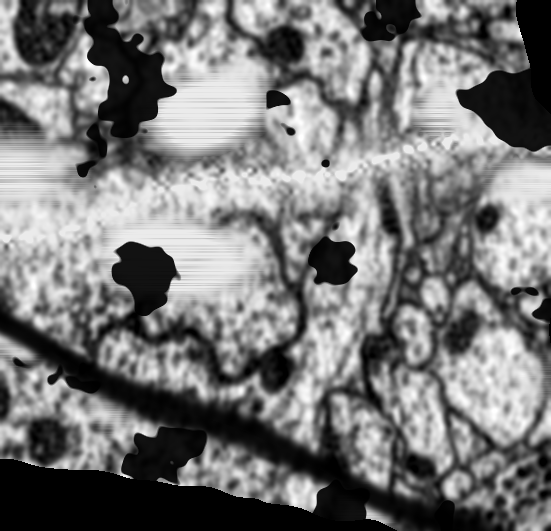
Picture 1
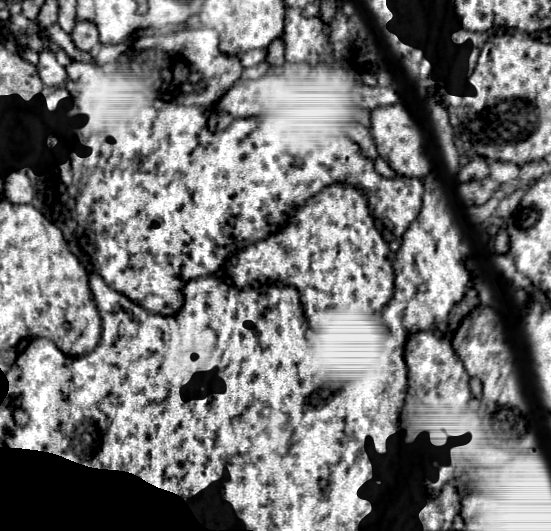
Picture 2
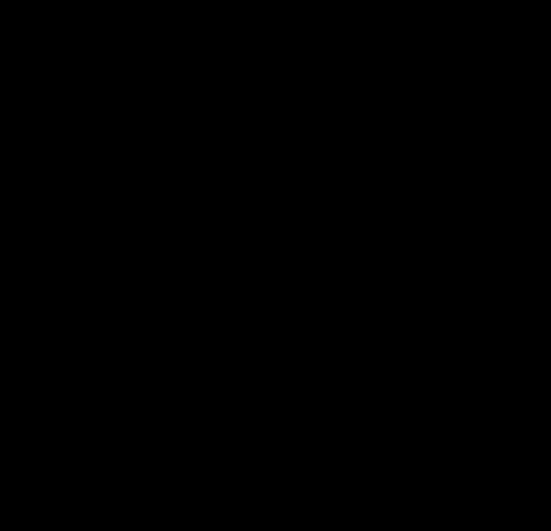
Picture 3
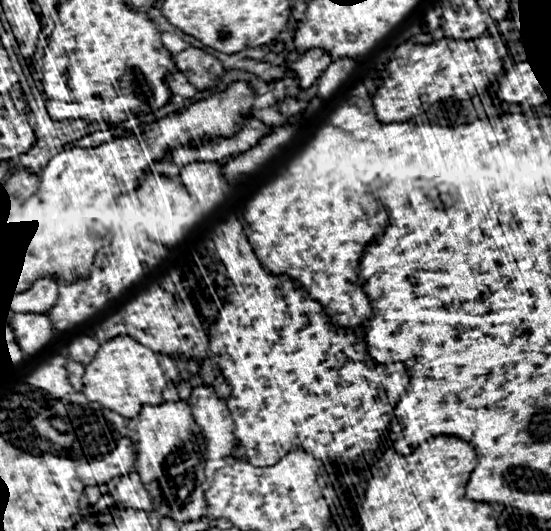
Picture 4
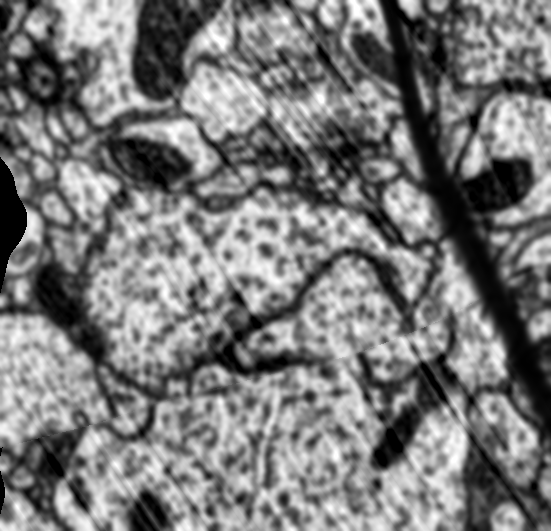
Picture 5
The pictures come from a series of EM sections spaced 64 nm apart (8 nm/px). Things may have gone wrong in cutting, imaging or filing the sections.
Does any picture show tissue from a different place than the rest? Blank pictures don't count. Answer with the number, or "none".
none

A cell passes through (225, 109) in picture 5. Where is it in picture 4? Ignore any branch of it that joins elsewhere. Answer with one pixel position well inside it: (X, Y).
(127, 374)

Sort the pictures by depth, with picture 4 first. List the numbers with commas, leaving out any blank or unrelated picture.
4, 1, 5, 2

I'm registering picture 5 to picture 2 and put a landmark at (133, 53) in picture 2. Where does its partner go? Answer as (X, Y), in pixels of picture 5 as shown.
(121, 146)

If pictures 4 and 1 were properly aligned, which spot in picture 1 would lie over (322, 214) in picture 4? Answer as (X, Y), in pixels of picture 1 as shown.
(247, 300)

